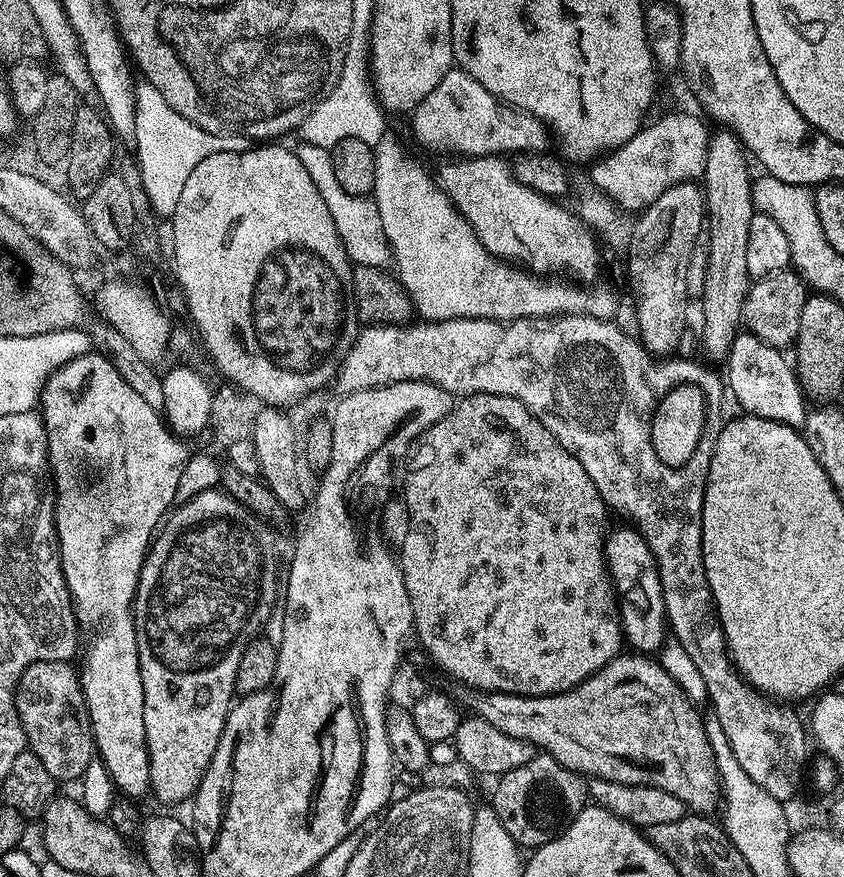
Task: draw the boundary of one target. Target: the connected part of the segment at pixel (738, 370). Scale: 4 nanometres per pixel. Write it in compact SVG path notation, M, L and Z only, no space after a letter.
M745 330L738 331L736 337L732 340L732 345L728 348L728 380L726 376L726 388L738 403L741 404L745 413L754 416L775 417L775 412L780 412L788 404L788 383L789 380L784 377L784 368L790 363L789 357L779 348L768 345L766 342L758 339L753 333Z

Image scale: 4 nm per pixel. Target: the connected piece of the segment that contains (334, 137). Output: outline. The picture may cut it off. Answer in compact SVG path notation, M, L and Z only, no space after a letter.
M356 58L350 66L345 67L334 90L318 101L316 109L300 123L298 136L303 143L313 144L324 151L328 166L336 164L336 148L340 148L344 140L372 140L372 136L375 136L378 141L383 141L384 119L385 113L372 91L369 69L363 59Z

